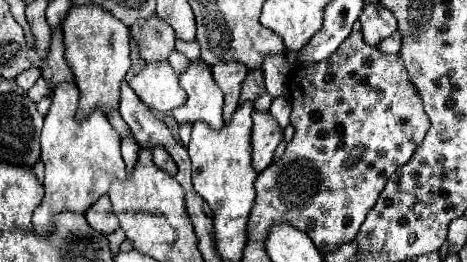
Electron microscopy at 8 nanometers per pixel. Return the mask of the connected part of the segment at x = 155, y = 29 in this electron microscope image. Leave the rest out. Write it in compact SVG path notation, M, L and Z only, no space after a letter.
M159 16L147 18L147 22L135 22L129 28L131 38L137 42L139 54L145 62L161 62L173 52L175 34L167 22L159 22Z

